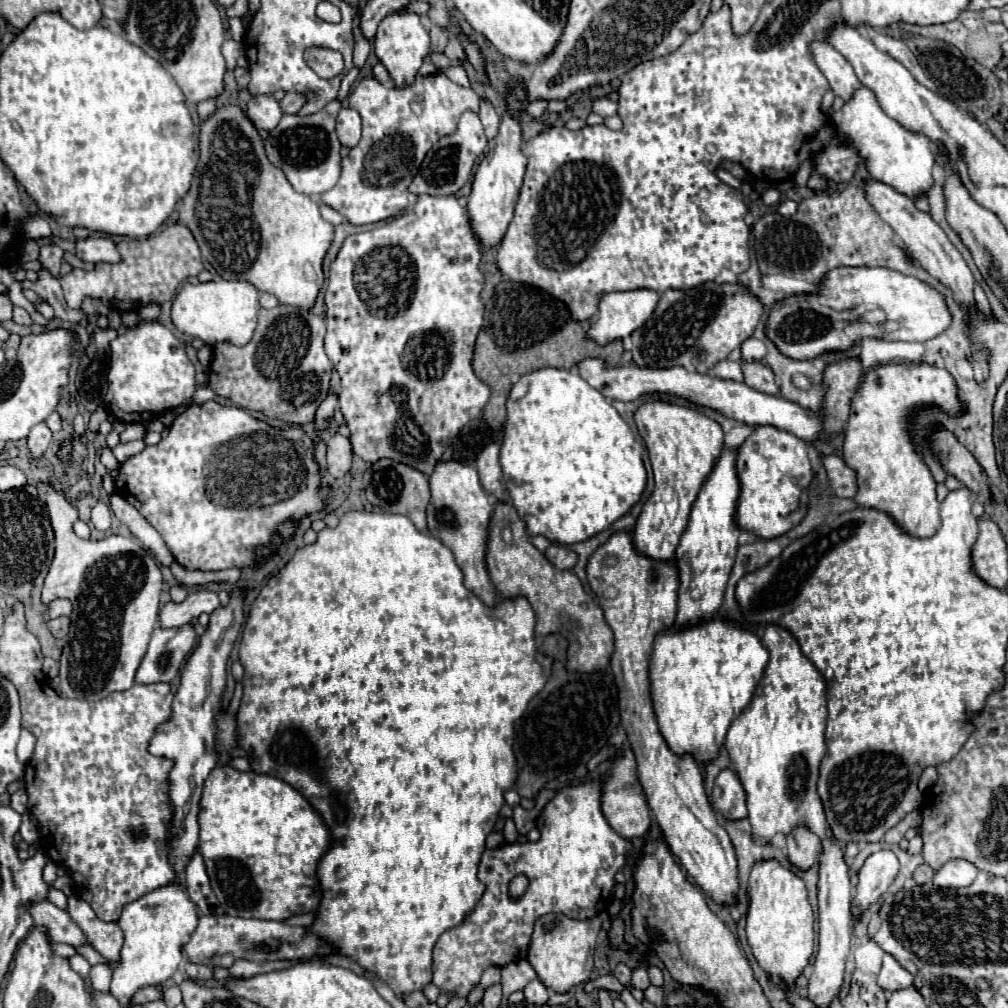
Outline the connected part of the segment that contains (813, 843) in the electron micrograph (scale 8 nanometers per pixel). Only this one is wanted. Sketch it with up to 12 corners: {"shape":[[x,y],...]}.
{"shape":[[805,825],[787,837],[789,861],[801,871],[821,855],[821,839]]}

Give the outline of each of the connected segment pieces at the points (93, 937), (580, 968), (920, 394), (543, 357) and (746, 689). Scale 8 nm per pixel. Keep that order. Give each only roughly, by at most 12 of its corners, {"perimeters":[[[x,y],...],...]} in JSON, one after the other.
{"perimeters":[[[81,899],[67,913],[107,963],[119,961],[123,935]],[[599,915],[535,921],[527,961],[557,993],[585,983]],[[881,365],[851,401],[855,503],[905,533],[941,525],[909,413],[961,413],[953,377]],[[503,279],[485,305],[473,371],[491,389],[483,421],[505,423],[523,373],[571,369],[587,357],[615,367],[569,309]],[[717,617],[659,633],[651,701],[705,765],[753,699],[767,649]]]}

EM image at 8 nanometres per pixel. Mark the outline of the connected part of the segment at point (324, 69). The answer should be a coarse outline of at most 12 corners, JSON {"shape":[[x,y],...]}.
{"shape":[[305,49],[307,65],[323,79],[343,71],[339,51]]}

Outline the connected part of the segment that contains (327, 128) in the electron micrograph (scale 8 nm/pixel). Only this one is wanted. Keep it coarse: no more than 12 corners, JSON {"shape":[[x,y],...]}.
{"shape":[[341,101],[283,115],[265,139],[269,161],[295,191],[337,183]]}

